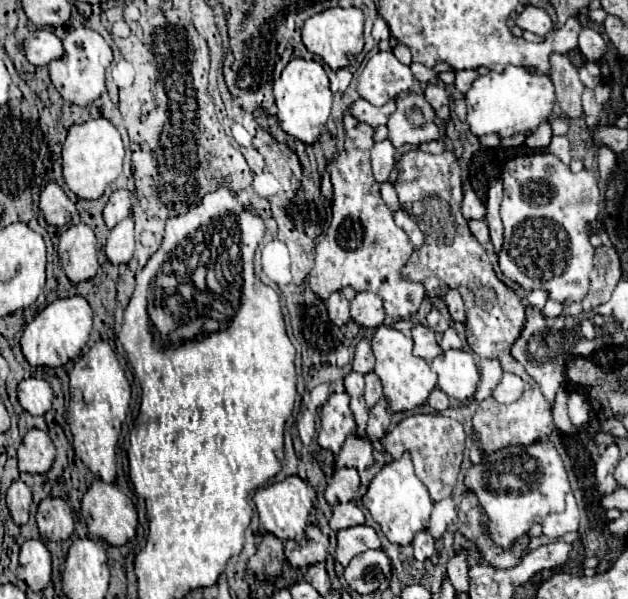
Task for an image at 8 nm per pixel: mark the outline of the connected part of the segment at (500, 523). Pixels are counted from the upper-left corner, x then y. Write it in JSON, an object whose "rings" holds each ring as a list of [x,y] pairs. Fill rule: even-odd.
{"rings":[[[543,440],[529,446],[509,446],[489,454],[465,474],[465,488],[479,496],[489,516],[491,540],[503,548],[509,548],[521,538],[531,524],[543,522],[549,512],[561,512],[561,508],[565,508],[565,494],[571,490],[559,452],[551,442]]]}

